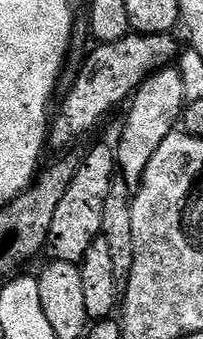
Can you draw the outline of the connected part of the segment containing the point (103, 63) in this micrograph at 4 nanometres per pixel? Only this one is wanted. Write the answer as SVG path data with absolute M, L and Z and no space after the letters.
M131 32L124 40L95 45L85 60L58 112L53 115L49 130L50 148L64 152L92 133L118 105L125 103L145 78L177 63L180 57L178 42L173 33L136 34Z

